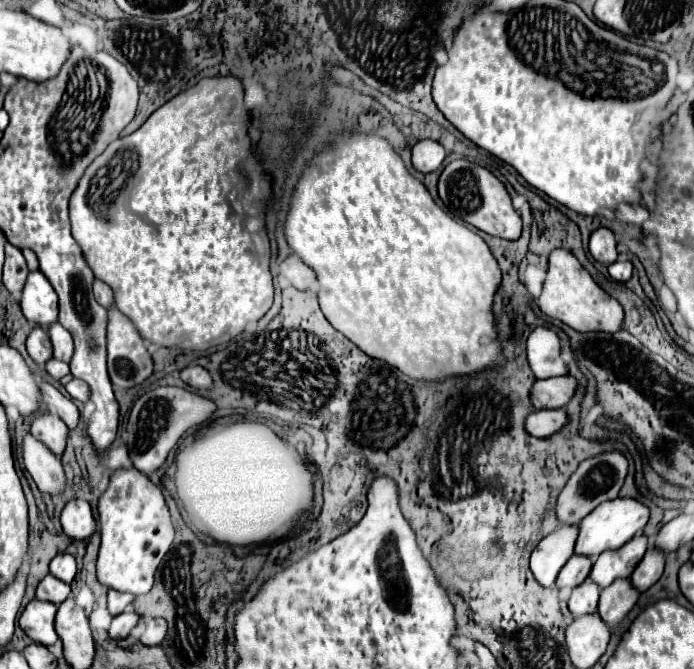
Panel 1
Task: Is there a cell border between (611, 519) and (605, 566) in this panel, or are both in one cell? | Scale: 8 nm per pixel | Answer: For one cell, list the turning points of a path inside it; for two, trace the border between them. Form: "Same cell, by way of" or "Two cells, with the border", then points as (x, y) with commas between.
Two cells, with the border (593, 564), (600, 558), (600, 555), (608, 551), (620, 550), (620, 547), (623, 547), (630, 539), (642, 533)

